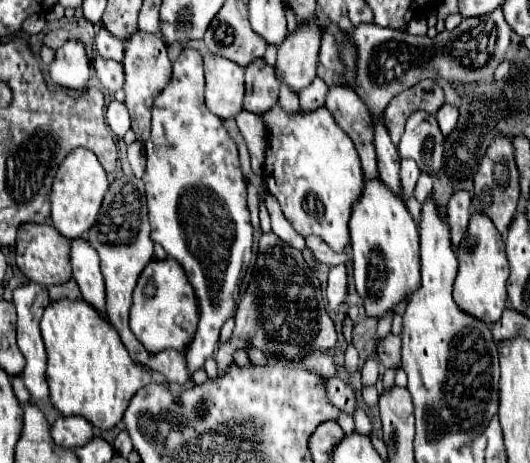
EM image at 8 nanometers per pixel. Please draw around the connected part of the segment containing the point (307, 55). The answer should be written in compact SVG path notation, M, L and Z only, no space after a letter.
M315 23L299 25L293 35L279 45L275 73L283 85L299 93L315 79L317 53L321 45L321 31Z

